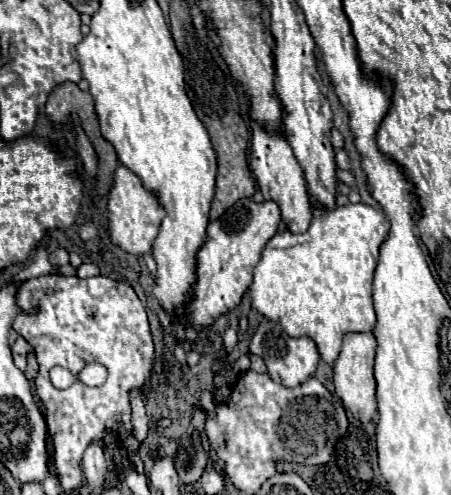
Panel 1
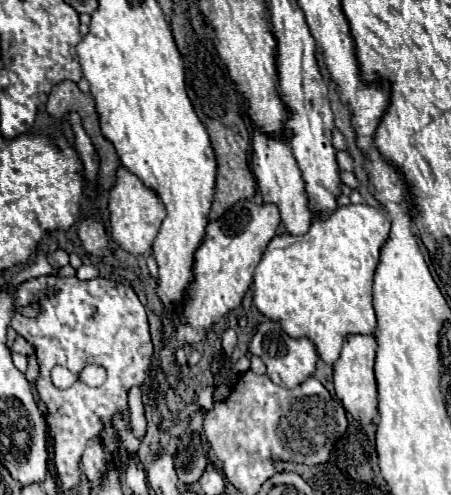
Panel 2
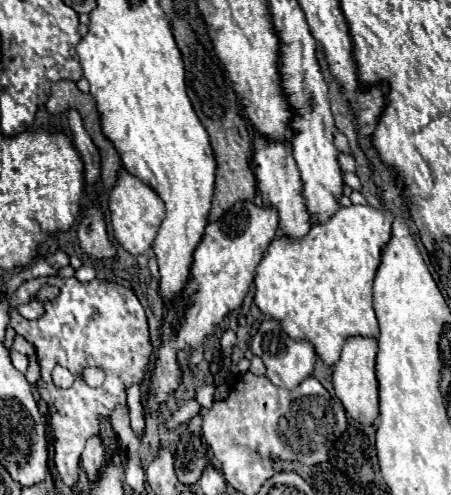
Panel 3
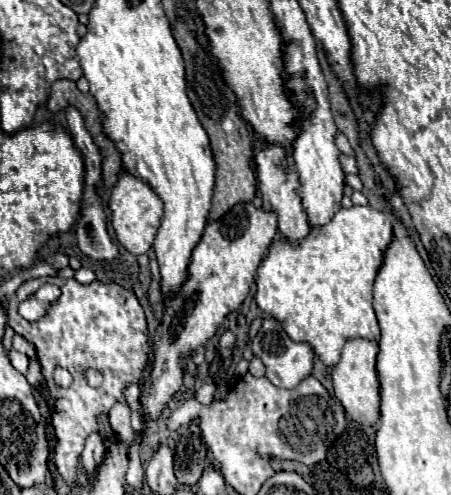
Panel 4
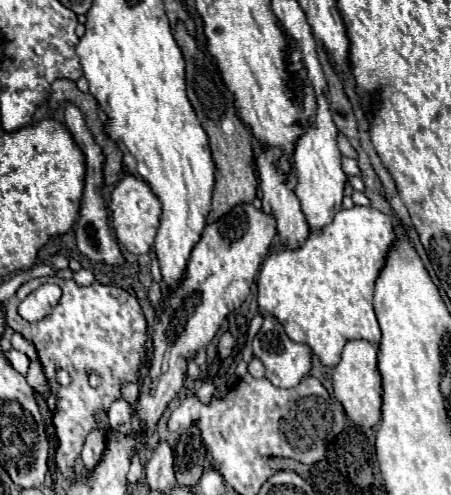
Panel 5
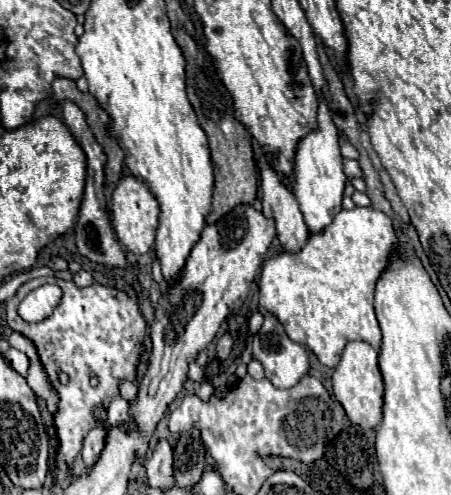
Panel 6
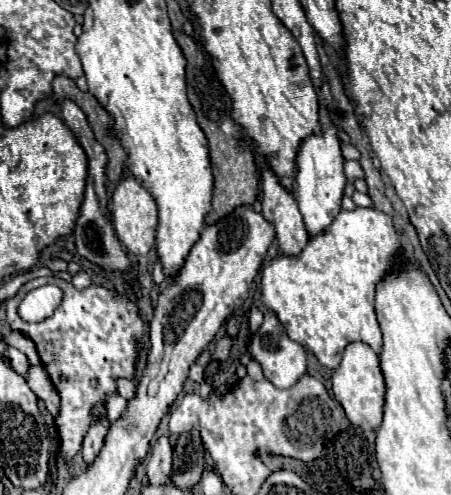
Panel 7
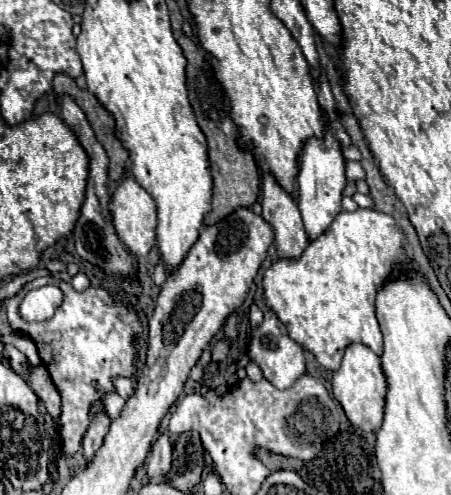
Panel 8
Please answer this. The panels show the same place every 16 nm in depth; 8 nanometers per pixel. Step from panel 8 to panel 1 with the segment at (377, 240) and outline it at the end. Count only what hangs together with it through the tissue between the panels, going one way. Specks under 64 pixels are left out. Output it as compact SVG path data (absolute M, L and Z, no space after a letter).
M362 202L334 208L314 206L312 222L306 232L294 234L284 228L268 240L262 258L254 270L254 282L248 288L250 306L268 320L280 324L284 332L288 332L292 338L312 336L312 340L316 340L316 346L320 348L322 360L332 364L340 354L342 336L346 332L374 330L376 316L372 306L372 276L376 268L376 256L386 234L388 218L384 216L384 212L380 212L380 208Z

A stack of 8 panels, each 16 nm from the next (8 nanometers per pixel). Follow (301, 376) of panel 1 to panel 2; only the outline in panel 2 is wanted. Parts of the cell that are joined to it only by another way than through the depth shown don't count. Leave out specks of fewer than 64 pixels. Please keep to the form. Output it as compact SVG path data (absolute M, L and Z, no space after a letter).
M264 320L256 334L250 340L250 352L260 356L268 368L268 376L276 382L282 384L284 388L296 388L298 384L302 384L306 378L310 378L316 370L316 362L318 362L318 352L316 346L308 340L308 338L290 338L278 322L272 320Z

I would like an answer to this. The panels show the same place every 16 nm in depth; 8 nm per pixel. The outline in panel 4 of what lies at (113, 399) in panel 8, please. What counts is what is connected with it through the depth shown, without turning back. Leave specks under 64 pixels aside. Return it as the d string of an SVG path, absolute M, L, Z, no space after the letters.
M120 402L112 408L110 424L120 434L120 438L124 442L130 442L130 458L136 458L138 456L138 444L136 444L132 428L130 428L130 408L128 408L126 402Z

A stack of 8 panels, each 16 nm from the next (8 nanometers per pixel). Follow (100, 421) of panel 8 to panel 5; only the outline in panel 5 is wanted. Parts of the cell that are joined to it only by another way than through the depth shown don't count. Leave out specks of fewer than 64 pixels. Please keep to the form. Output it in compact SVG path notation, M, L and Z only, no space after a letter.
M100 430L92 432L88 438L86 438L86 444L84 444L84 450L82 450L82 462L86 466L88 472L92 472L96 468L96 464L100 462L102 454L104 454L104 434Z

